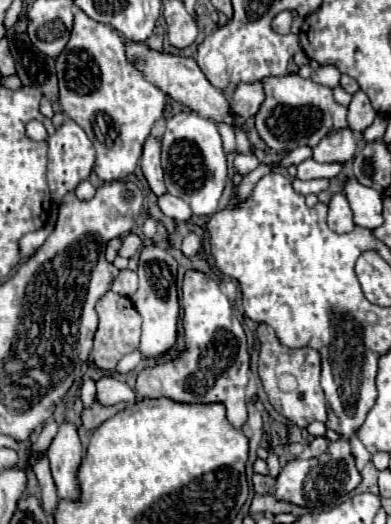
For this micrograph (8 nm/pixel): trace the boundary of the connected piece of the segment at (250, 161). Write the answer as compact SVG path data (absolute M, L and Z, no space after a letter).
M238 153L236 159L234 159L234 169L236 169L238 175L248 175L248 173L250 173L252 169L256 169L256 167L258 167L258 159L256 159L254 155L246 157L246 155Z

